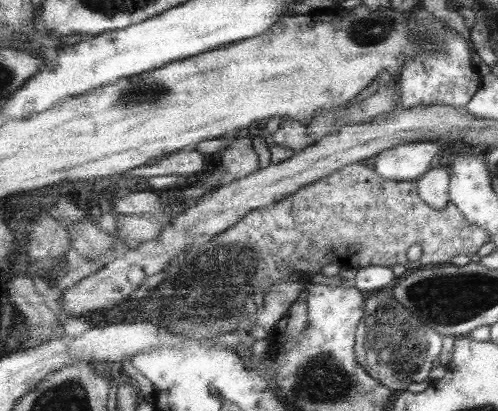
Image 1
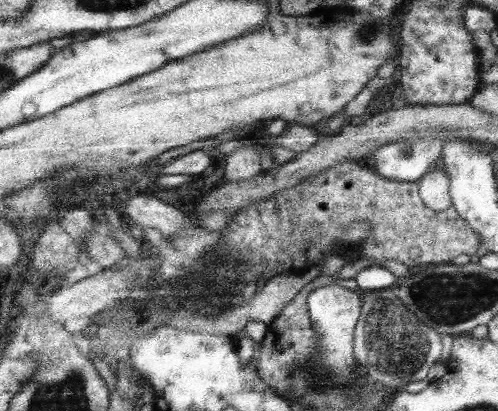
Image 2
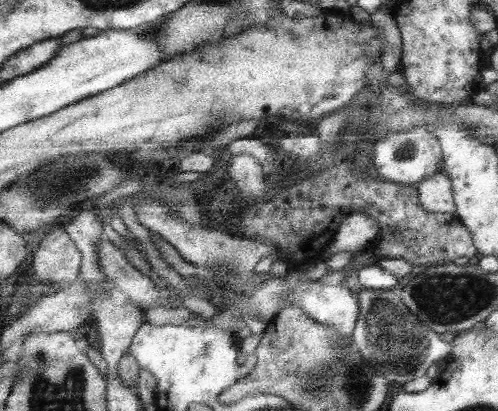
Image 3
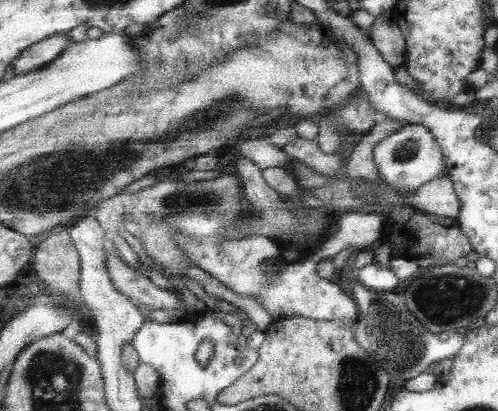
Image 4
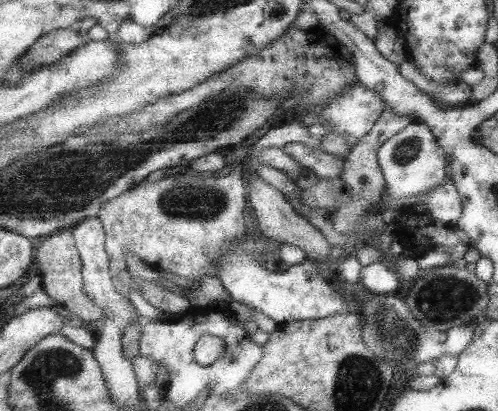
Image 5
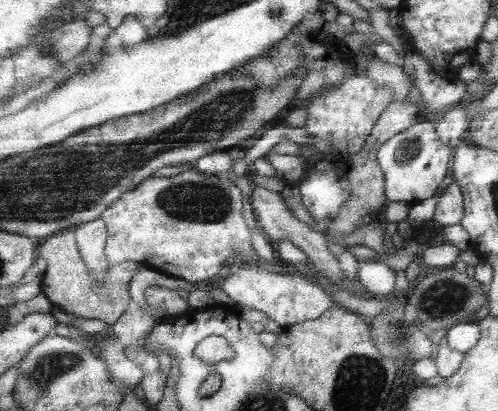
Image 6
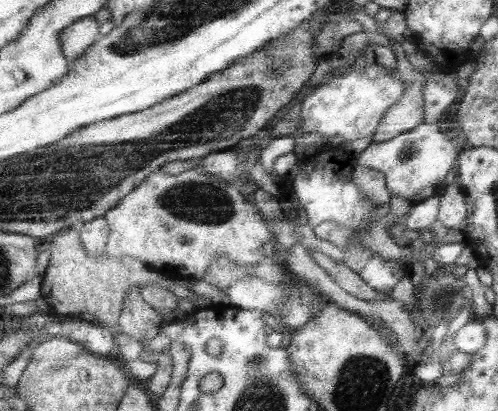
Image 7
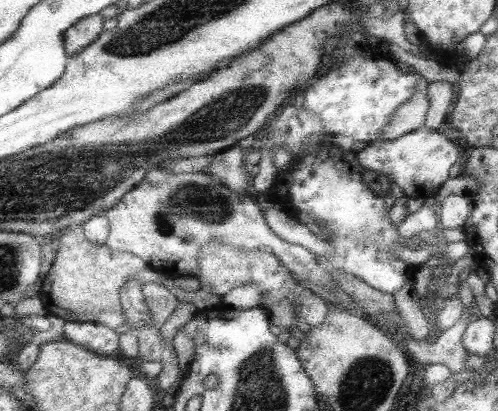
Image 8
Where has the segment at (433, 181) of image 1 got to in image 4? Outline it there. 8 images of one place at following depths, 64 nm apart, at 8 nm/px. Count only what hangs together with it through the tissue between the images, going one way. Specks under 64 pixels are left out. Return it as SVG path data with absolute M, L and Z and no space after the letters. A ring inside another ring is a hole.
M449 176L431 182L413 196L405 196L405 200L425 214L433 214L445 220L459 220L461 216L461 198L455 182Z

